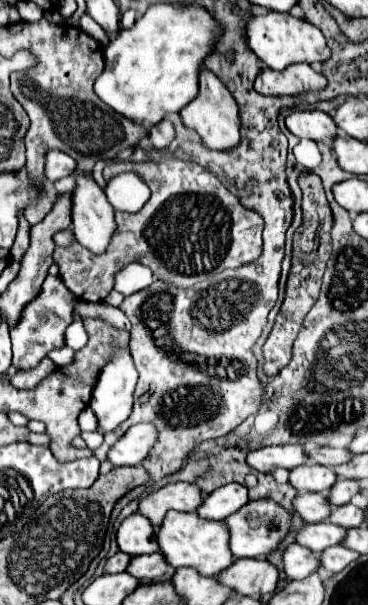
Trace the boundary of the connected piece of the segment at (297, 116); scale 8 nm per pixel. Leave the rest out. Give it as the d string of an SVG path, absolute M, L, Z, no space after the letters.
M293 110L285 118L285 124L291 134L309 140L331 140L337 134L337 126L331 116L321 110Z

